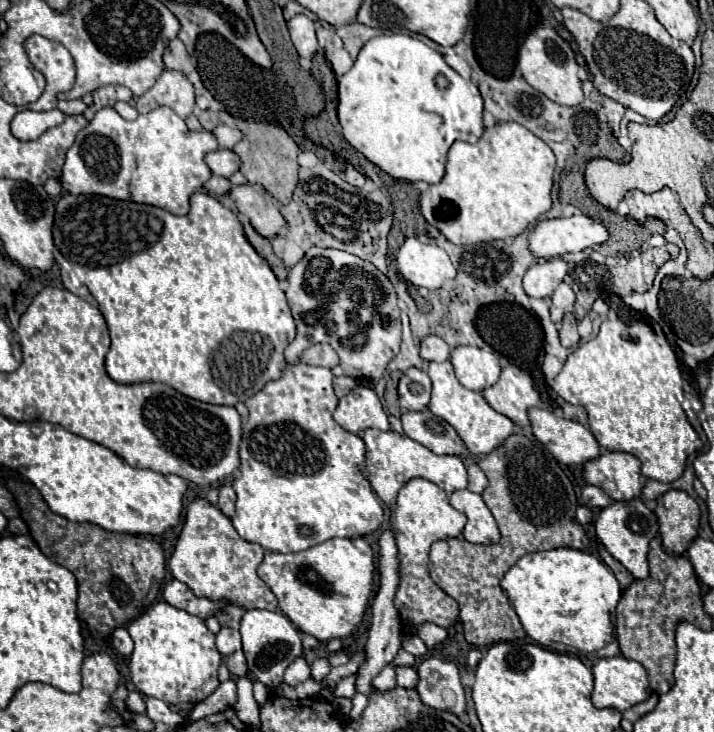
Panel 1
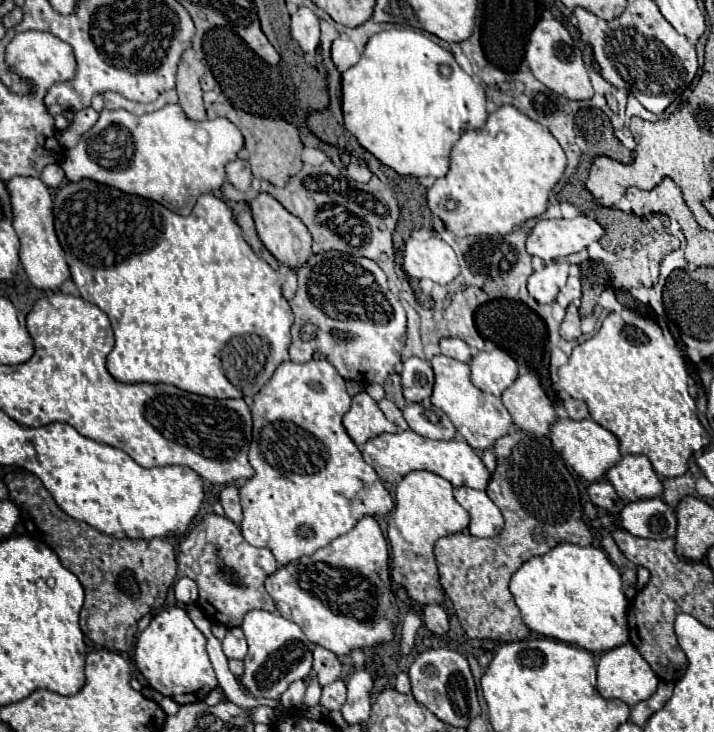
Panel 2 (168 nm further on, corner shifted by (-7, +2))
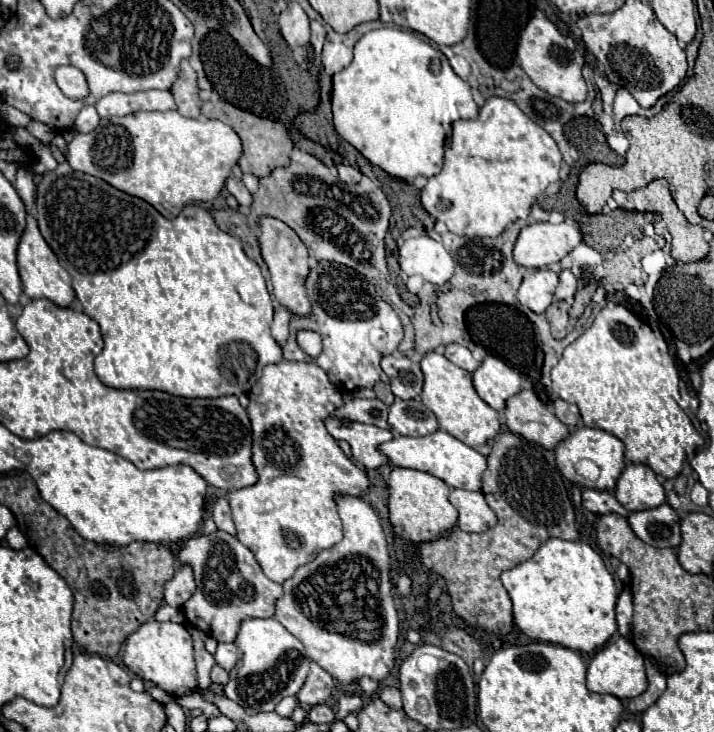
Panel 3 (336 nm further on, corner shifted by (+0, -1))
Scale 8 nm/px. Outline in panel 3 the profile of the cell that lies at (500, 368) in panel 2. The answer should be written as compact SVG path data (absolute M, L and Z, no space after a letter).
M488 355L472 375L474 389L492 409L504 411L506 401L522 389L522 377L498 357Z

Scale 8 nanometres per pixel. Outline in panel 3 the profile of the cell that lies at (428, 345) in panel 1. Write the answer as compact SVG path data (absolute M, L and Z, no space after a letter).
M456 343L448 345L446 351L444 351L444 355L446 355L454 365L462 367L462 369L468 371L468 373L474 373L474 371L480 367L480 361L476 361L476 359L472 357L470 349L466 349L466 347L462 347L462 345L456 345Z

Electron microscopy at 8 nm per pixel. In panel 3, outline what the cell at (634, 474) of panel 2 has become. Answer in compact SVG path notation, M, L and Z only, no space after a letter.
M636 463L626 465L616 483L614 495L628 511L654 509L666 501L664 487L660 485L656 473L652 473L646 465Z

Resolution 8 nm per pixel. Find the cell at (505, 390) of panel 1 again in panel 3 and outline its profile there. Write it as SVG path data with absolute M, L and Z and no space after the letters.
M522 389L510 397L504 415L506 427L512 433L550 451L554 451L554 447L570 435L570 429L558 421L530 389Z

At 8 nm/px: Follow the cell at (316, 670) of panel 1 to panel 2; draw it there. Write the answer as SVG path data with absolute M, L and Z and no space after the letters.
M311 676L309 682L307 682L305 704L307 704L307 706L317 706L317 704L319 704L319 698L321 698L321 690L323 690L323 686L319 684L317 676Z

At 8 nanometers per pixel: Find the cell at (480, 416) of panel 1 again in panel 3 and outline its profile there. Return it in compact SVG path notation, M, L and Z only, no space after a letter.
M436 351L426 353L420 365L424 373L424 389L420 397L422 403L436 415L440 429L470 447L478 447L492 441L500 429L498 413L478 397L472 385L472 375Z

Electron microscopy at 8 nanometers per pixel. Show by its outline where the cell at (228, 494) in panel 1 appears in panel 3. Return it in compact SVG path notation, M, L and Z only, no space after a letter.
M220 497L214 505L214 511L212 511L212 519L216 523L216 527L220 531L226 531L230 535L236 535L236 527L234 527L234 521L232 521L232 513L230 513L230 505L224 497Z

